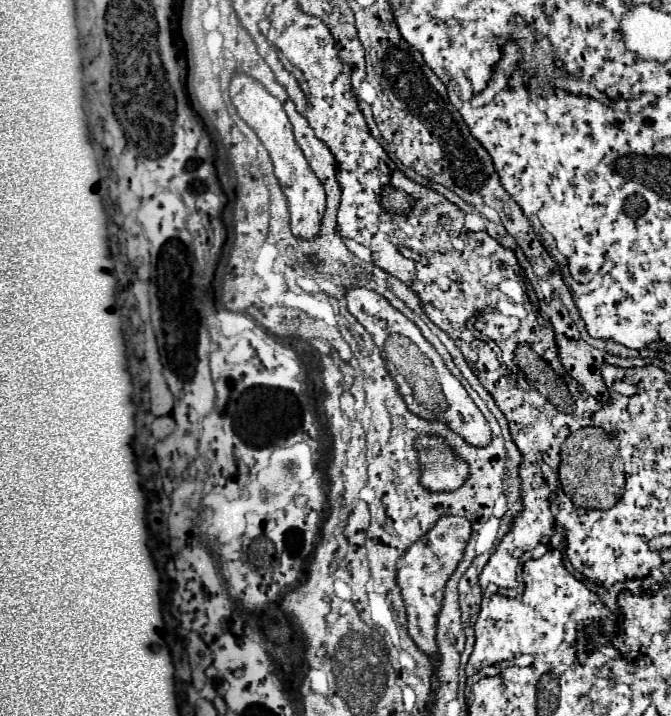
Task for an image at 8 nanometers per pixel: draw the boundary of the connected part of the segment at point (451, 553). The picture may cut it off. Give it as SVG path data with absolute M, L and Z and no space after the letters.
M454 515L440 517L424 537L420 537L406 549L406 553L402 555L402 563L396 571L396 583L400 587L408 617L408 635L412 637L416 647L432 661L434 667L440 663L440 649L436 643L436 621L444 601L444 587L456 569L456 559L460 563L464 555L464 547L470 539L470 533L472 527L468 519Z

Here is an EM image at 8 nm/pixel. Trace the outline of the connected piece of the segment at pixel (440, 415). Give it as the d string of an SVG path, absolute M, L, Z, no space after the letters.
M350 287L346 291L346 305L348 311L358 319L358 323L370 333L384 359L384 341L388 339L388 335L392 335L392 363L386 361L386 369L398 385L398 393L408 405L410 413L422 419L442 421L444 425L454 429L464 441L472 441L474 447L486 447L490 443L488 421L470 399L464 385L448 371L438 351L430 345L430 341L410 319L406 319L398 309L394 309L386 297L364 287Z

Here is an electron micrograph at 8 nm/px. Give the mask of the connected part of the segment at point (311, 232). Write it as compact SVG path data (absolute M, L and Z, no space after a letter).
M236 71L232 75L230 99L236 105L238 115L256 131L256 135L260 137L260 141L264 143L264 147L268 149L268 153L272 157L274 173L288 197L292 235L298 239L304 239L304 241L316 239L320 235L320 225L322 225L322 217L324 217L324 209L326 209L326 195L324 195L324 187L320 185L320 181L308 167L300 147L294 141L292 123L288 121L282 103L274 95L270 95L260 81L256 81L254 77L250 77L244 71Z

